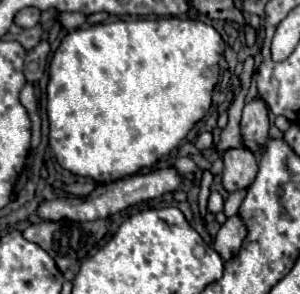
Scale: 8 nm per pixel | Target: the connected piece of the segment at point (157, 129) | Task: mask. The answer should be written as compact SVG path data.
M194 19L112 21L68 33L54 53L46 89L50 147L58 163L98 183L110 183L134 175L142 167L152 167L160 157L176 149L210 109L222 55L224 41L220 33L212 25Z

